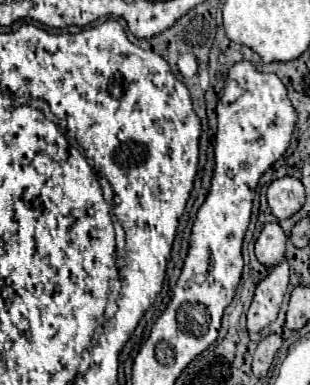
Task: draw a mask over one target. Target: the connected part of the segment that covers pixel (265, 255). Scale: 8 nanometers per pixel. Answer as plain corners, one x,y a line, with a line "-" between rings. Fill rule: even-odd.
278,222
264,224
258,240
256,240
256,258
264,266
276,266
284,260
284,244
286,236

